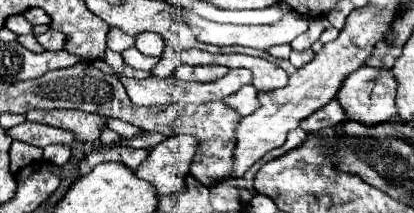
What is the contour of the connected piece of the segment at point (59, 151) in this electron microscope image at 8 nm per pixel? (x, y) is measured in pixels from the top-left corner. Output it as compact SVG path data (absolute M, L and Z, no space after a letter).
M48 145L44 149L44 161L52 163L52 165L64 165L70 159L70 151L66 147L52 147Z

